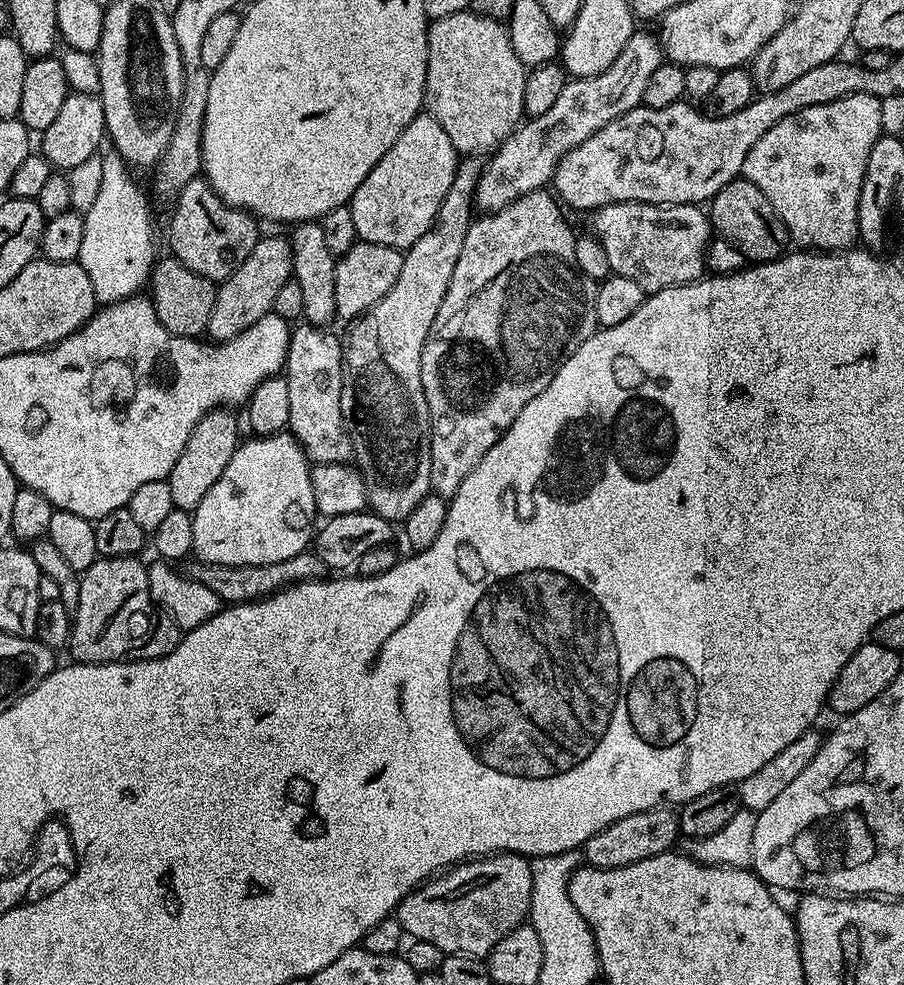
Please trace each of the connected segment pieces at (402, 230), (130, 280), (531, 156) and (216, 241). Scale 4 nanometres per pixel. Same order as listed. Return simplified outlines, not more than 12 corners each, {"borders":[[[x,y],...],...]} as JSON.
{"borders":[[[415,116],[352,196],[357,237],[401,250],[430,230],[458,153]],[[107,138],[76,261],[97,303],[145,287],[158,253],[148,200]],[[633,31],[491,153],[475,207],[541,191],[590,134],[643,105],[659,39]],[[203,178],[176,193],[171,255],[219,282],[260,241],[257,217]]]}

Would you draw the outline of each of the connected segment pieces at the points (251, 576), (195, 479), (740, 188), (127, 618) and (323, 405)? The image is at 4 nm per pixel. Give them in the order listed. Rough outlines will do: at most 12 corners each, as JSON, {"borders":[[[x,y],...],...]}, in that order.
{"borders":[[[305,550],[282,562],[222,566],[195,562],[194,582],[225,605],[265,600],[319,577],[322,558]],[[208,412],[168,475],[193,513],[242,441],[237,413]],[[749,180],[722,186],[710,201],[719,239],[745,261],[789,251],[786,226]],[[98,558],[80,576],[77,664],[123,661],[153,604],[145,561]],[[319,325],[289,333],[287,431],[312,464],[348,464],[344,350]]]}

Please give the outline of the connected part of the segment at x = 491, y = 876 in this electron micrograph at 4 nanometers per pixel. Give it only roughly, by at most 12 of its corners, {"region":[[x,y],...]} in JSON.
{"region":[[465,860],[397,906],[412,940],[487,957],[529,919],[531,866]]}

